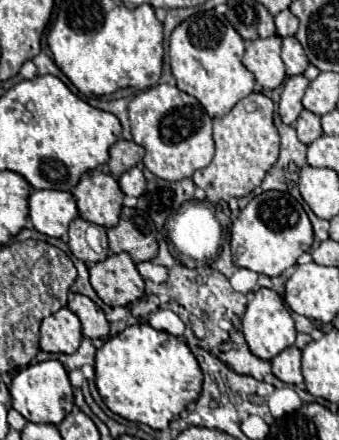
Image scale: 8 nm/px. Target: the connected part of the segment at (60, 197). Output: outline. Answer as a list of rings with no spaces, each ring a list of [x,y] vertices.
[[[33,191],[29,195],[29,219],[47,237],[63,239],[77,215],[77,203],[69,191]]]

